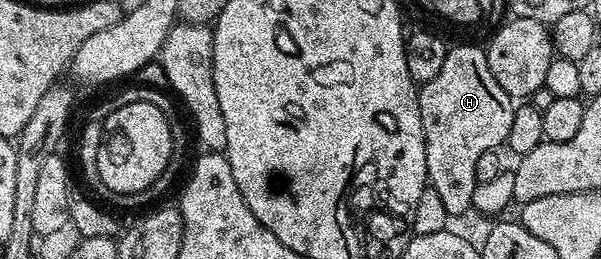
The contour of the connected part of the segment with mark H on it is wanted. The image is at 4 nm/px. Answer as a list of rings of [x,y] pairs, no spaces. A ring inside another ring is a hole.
[[[455,46],[449,49],[445,62],[442,64],[438,76],[434,80],[423,83],[419,87],[420,115],[424,129],[424,143],[426,144],[426,168],[428,169],[428,186],[442,200],[446,212],[450,216],[464,214],[473,209],[474,188],[477,180],[475,169],[479,157],[484,152],[499,151],[507,143],[510,136],[510,124],[514,120],[516,106],[514,100],[506,92],[502,92],[502,84],[494,80],[494,72],[490,72],[488,55],[485,47]]]

